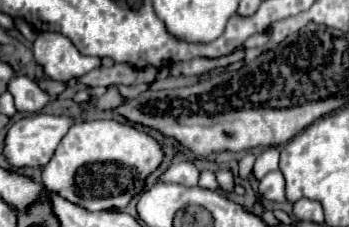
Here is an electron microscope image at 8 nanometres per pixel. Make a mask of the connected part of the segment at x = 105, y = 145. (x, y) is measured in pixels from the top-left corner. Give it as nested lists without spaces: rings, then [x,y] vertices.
[[[81,121],[71,125],[71,131],[61,139],[51,163],[43,169],[41,177],[49,191],[55,191],[69,203],[75,203],[87,211],[123,209],[133,199],[133,195],[143,191],[147,175],[161,165],[161,159],[161,145],[149,135],[137,131],[133,125],[123,125],[117,121]]]

